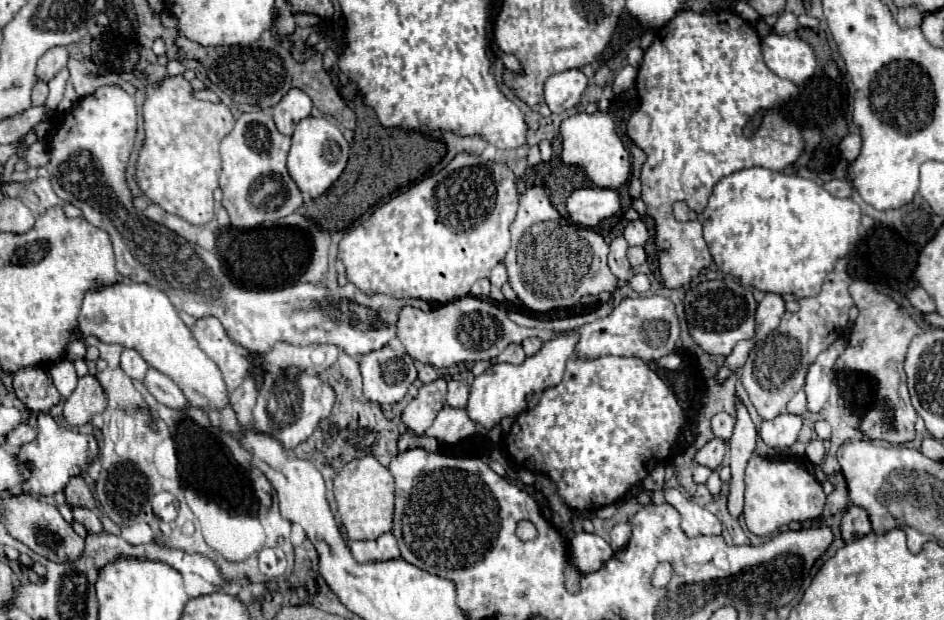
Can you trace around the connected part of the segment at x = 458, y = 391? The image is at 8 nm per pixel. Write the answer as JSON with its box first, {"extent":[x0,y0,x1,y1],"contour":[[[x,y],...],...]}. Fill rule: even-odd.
{"extent":[446,379,470,407],"contour":[[[456,379],[448,381],[448,401],[446,401],[448,405],[464,407],[468,401],[468,395],[470,395],[468,385],[464,385],[462,381],[456,381]]]}

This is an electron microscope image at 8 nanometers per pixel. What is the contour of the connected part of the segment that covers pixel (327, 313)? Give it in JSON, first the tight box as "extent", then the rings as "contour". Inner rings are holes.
{"extent":[46,87,428,357],"contour":[[[100,87],[92,95],[82,97],[52,133],[46,171],[54,185],[58,185],[56,195],[76,205],[92,225],[110,235],[118,271],[134,283],[146,283],[166,291],[178,311],[186,311],[196,319],[216,317],[228,337],[250,353],[264,355],[276,343],[284,341],[298,347],[336,345],[352,357],[384,347],[396,335],[398,311],[404,305],[428,311],[428,303],[422,299],[396,299],[382,293],[368,295],[354,283],[336,287],[294,283],[282,289],[246,289],[238,285],[226,273],[226,265],[222,265],[216,253],[188,243],[134,209],[124,179],[134,137],[134,99],[118,87]]]}

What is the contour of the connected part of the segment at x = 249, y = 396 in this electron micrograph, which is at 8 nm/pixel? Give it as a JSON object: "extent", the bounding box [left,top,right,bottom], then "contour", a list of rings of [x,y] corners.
{"extent":[230,375,256,425],"contour":[[[248,375],[246,381],[236,391],[232,391],[230,403],[232,403],[234,411],[238,413],[238,421],[242,425],[248,425],[250,419],[252,419],[254,403],[256,403],[256,385],[254,385],[252,375]]]}

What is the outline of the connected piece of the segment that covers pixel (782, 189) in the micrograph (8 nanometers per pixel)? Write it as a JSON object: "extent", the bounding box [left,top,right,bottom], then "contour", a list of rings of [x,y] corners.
{"extent":[700,167,860,297],"contour":[[[752,167],[722,177],[710,195],[710,201],[700,215],[704,239],[714,257],[714,263],[728,275],[738,277],[744,285],[752,285],[766,293],[794,293],[800,297],[818,295],[822,283],[834,263],[850,253],[860,241],[860,207],[852,199],[832,197],[822,185],[800,175]]]}

